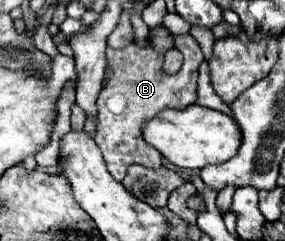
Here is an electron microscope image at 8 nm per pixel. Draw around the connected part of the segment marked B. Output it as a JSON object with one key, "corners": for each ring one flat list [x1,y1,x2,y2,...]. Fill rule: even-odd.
{"corners":[[190,34,174,36,174,40,176,40,176,48,184,54,184,64,182,64,180,72,176,72,174,76,166,76,162,72,164,58,160,54,156,54,150,46,142,50,136,44,128,44,122,50,108,48,108,52,106,52,108,68,114,74,106,82,106,86,98,98,98,122,96,122,94,142,102,150,108,172,118,182,122,182,130,164,142,164,148,168,162,166,162,154,154,146,150,146,142,136,144,124,150,122,150,118,156,118,166,108,184,110,186,106,194,104,194,100,196,100,198,66,204,60,202,50]]}

